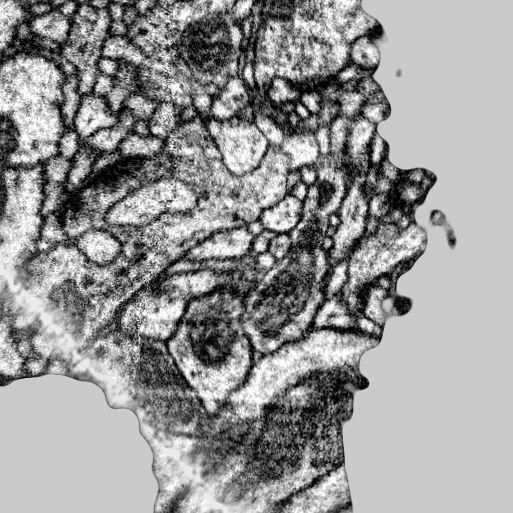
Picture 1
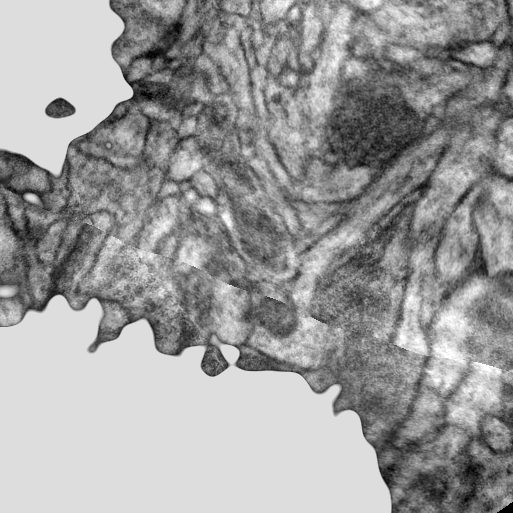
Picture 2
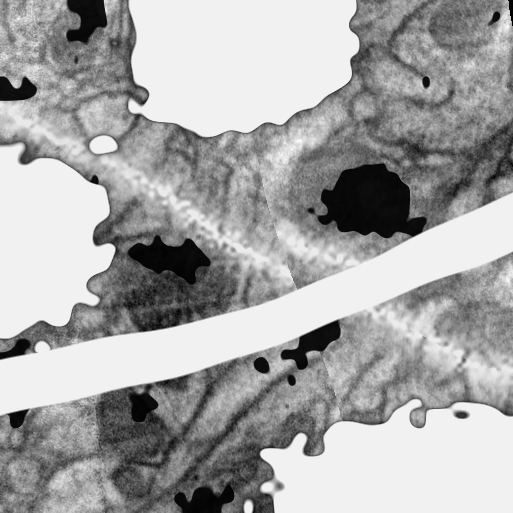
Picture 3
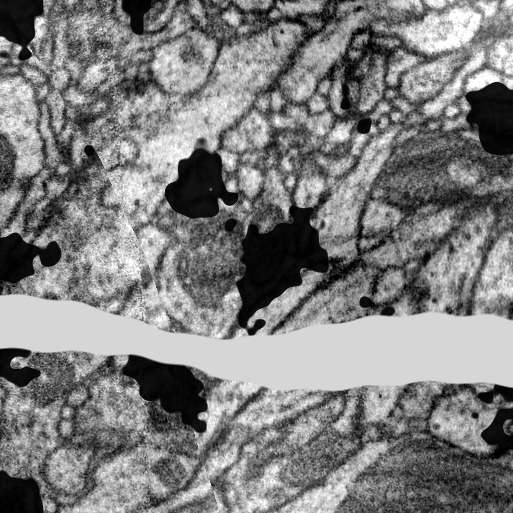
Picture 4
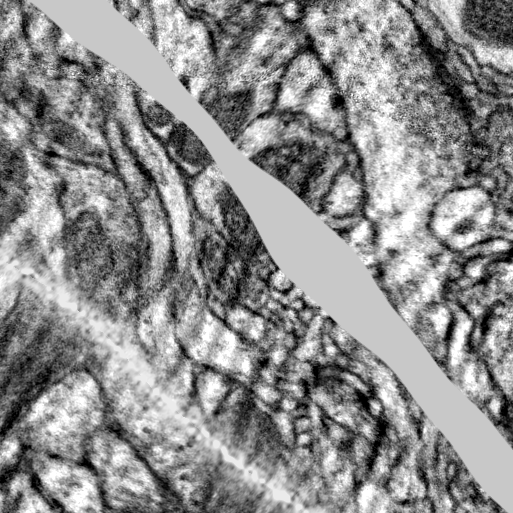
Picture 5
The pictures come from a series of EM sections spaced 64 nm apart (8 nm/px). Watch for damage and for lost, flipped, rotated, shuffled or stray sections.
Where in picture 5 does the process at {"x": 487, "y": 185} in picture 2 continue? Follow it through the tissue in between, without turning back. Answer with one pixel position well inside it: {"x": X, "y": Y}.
{"x": 57, "y": 419}

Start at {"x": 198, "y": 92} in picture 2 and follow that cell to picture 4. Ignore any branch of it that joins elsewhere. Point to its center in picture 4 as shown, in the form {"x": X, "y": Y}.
{"x": 313, "y": 23}

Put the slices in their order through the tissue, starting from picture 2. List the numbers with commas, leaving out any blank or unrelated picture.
2, 1, 3, 4, 5

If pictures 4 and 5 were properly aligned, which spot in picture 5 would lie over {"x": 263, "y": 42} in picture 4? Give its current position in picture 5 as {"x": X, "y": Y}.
{"x": 439, "y": 292}

